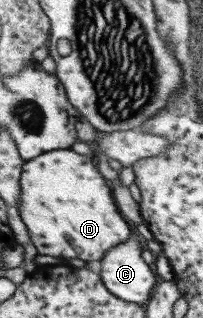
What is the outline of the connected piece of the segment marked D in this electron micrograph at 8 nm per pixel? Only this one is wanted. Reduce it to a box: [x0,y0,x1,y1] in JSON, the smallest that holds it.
[17,149,129,263]

